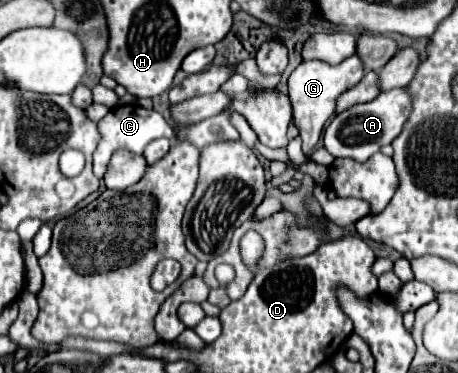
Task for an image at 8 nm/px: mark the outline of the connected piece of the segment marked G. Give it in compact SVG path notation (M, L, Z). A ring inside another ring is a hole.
M358 54L342 60L336 66L330 66L326 62L320 60L308 60L302 62L288 78L288 86L290 86L290 102L292 102L292 114L294 114L294 124L300 130L302 136L302 152L304 156L310 156L314 146L320 140L322 128L324 124L336 114L336 100L340 94L344 94L346 90L354 88L364 76L364 64L362 58Z

